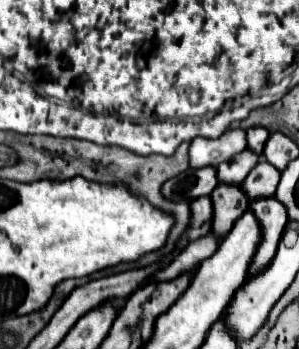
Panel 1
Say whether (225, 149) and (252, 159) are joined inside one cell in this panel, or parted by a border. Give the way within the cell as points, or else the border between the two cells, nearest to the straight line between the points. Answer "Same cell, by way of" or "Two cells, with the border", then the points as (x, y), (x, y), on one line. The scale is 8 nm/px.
Two cells, with the border (216, 169), (220, 164), (232, 160), (234, 156), (237, 156), (240, 152), (243, 152), (247, 147)

